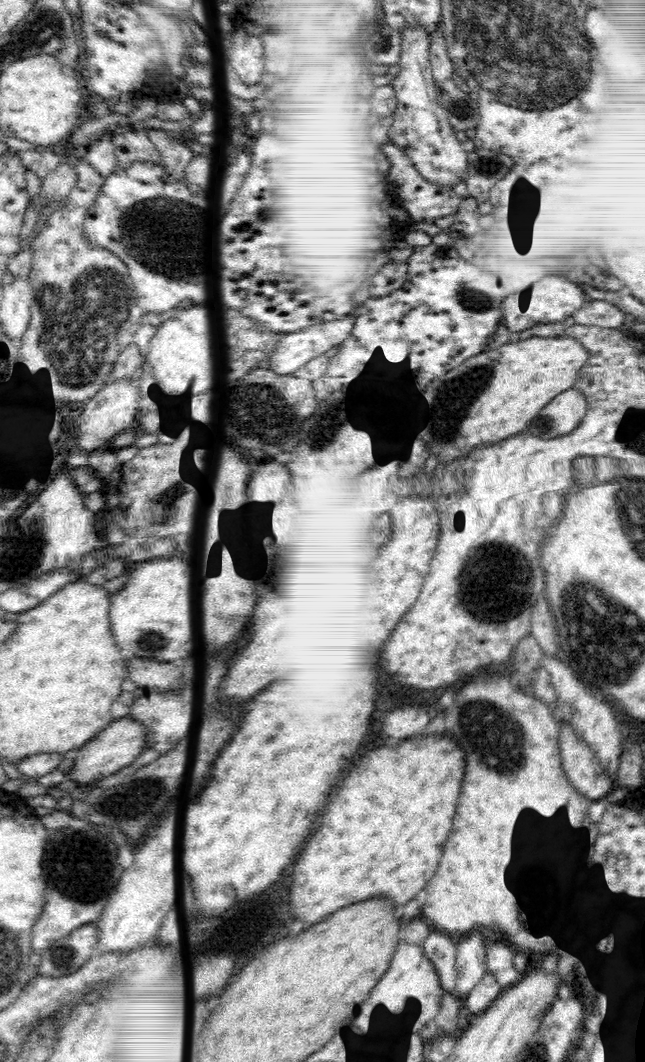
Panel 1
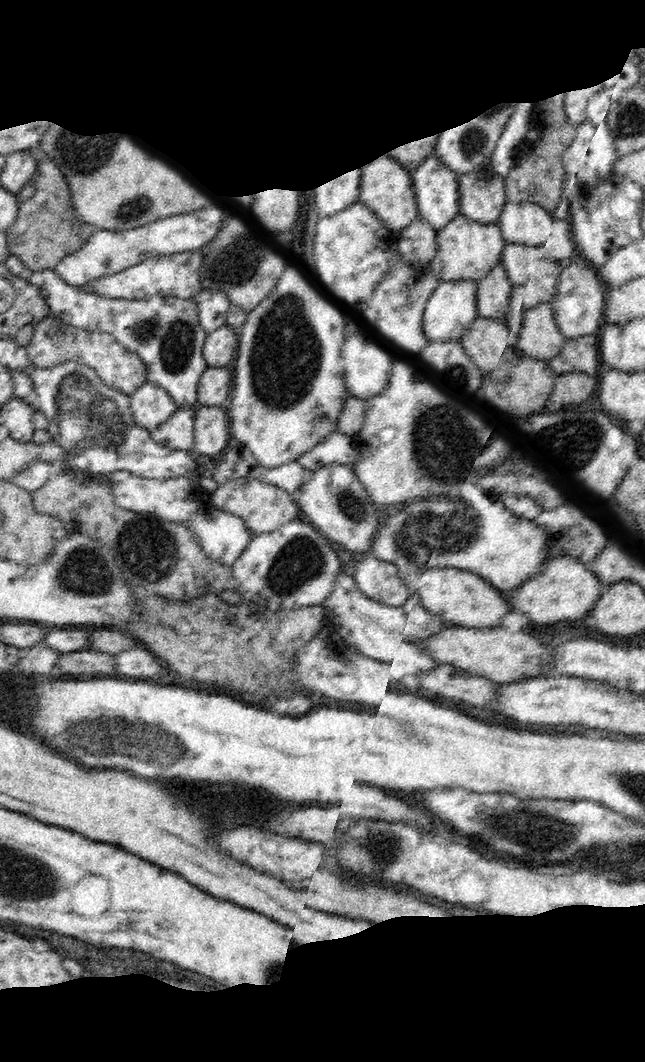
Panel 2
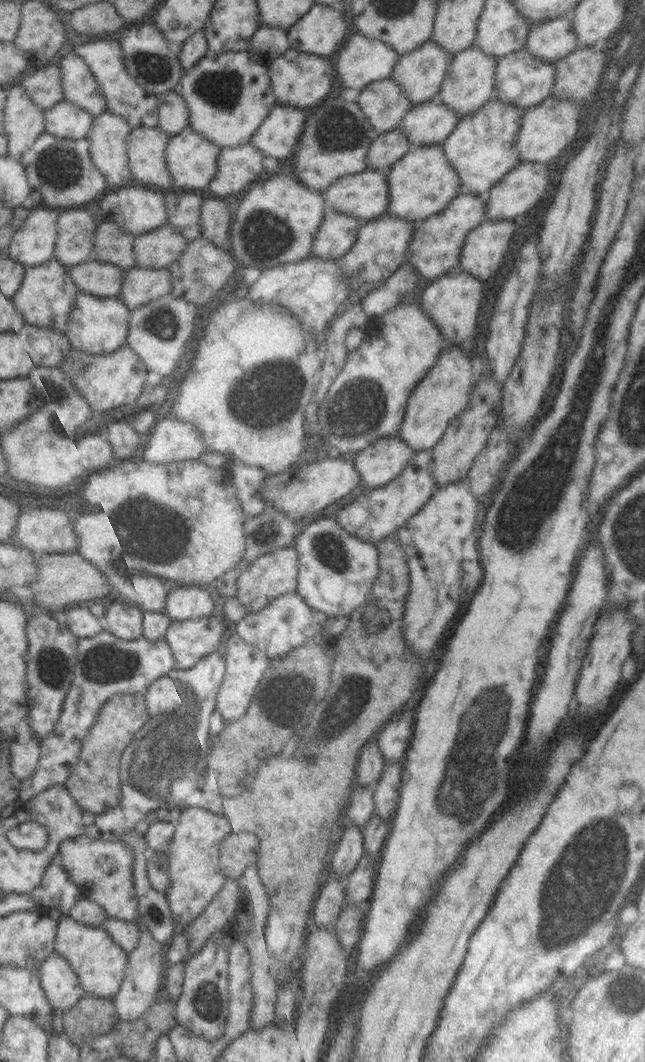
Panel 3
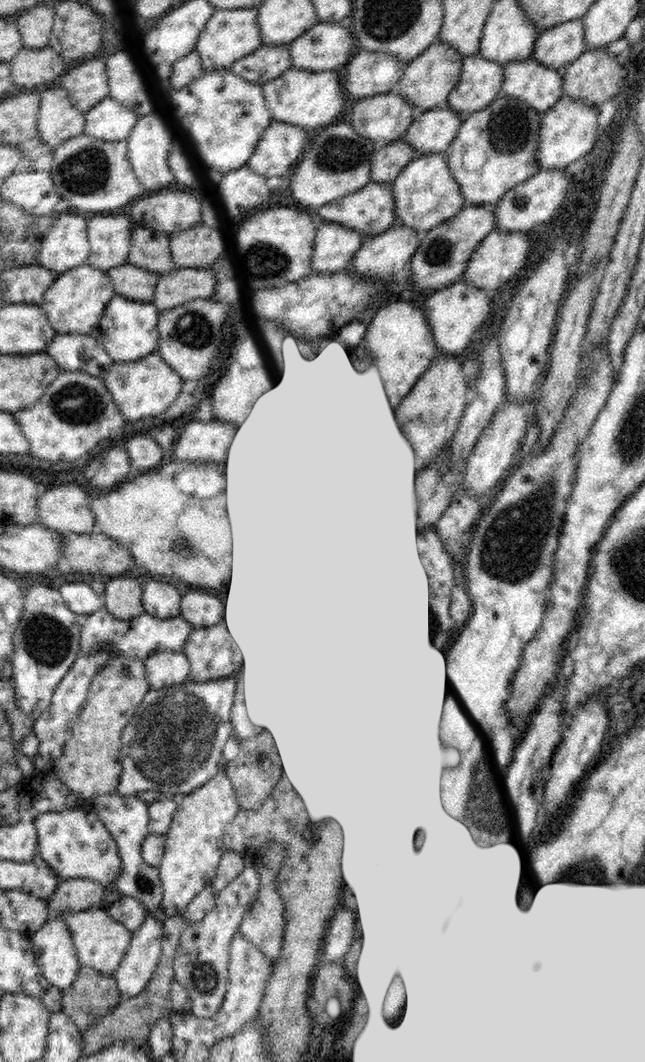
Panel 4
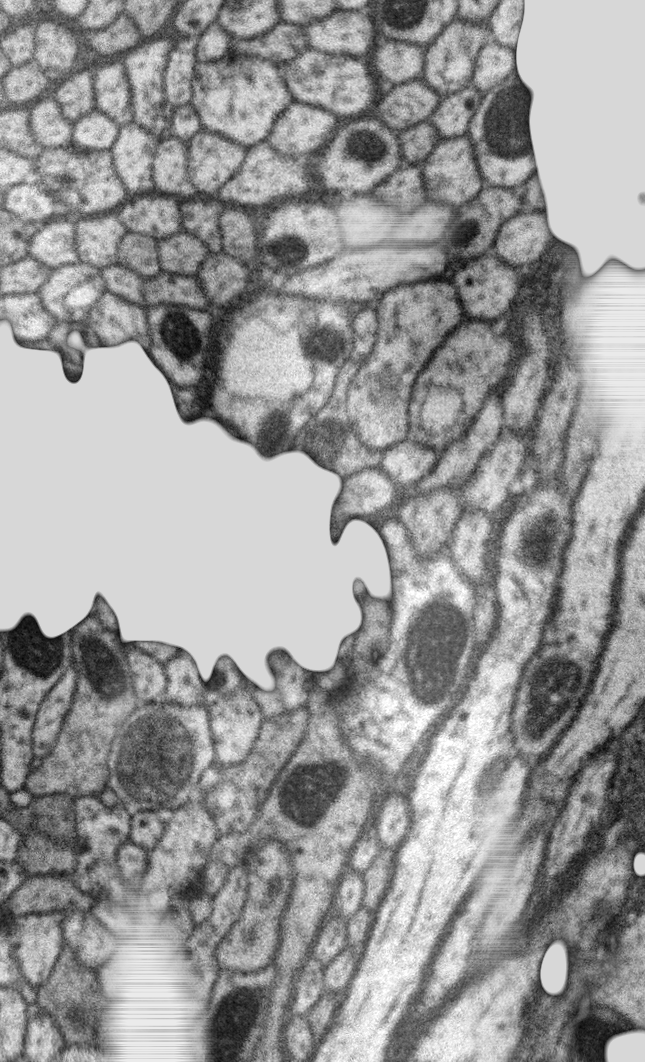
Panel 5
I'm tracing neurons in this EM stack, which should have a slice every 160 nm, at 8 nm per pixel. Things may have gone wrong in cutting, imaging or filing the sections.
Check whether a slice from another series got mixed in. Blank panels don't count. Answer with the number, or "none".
1

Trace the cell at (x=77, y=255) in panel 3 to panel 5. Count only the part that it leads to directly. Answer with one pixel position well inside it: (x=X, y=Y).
(x=98, y=240)

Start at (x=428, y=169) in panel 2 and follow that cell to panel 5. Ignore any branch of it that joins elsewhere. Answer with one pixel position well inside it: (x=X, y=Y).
(x=18, y=317)

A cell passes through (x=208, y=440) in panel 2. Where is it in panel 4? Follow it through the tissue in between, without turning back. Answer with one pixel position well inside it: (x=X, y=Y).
(x=200, y=610)

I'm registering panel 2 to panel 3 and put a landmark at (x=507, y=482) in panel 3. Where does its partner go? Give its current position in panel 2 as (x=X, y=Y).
(x=399, y=692)

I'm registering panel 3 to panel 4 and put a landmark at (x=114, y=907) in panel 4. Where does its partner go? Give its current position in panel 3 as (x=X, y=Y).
(x=113, y=929)

